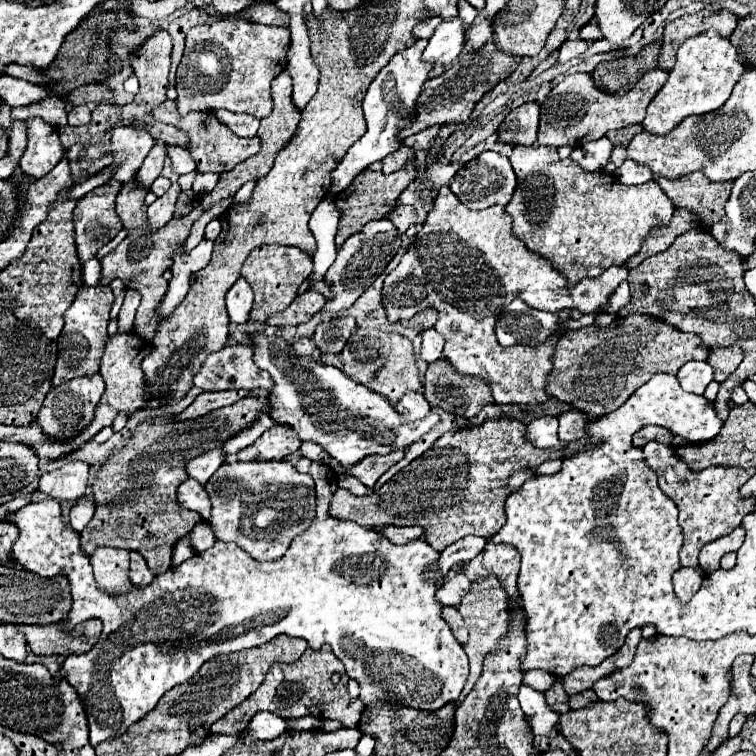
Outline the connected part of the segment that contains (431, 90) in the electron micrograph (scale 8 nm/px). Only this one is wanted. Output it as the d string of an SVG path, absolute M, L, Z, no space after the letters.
M487 41L481 49L469 51L467 55L463 55L463 59L459 59L449 71L429 79L425 83L425 89L419 97L417 103L417 119L413 121L413 125L409 129L403 129L399 133L401 139L407 139L409 135L415 135L431 125L449 125L449 123L465 123L475 107L475 103L489 93L499 81L507 79L519 65L521 59L513 59L513 55L503 55L503 51L497 47L497 43Z

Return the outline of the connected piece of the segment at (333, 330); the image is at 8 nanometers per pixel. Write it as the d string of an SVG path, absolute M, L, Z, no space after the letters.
M335 317L317 325L313 341L323 353L341 353L351 331L355 329L355 317Z

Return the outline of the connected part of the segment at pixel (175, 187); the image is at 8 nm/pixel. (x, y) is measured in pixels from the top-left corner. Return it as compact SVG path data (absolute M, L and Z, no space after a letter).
M173 183L163 197L159 197L153 205L147 207L147 221L151 229L161 229L173 217L173 207L175 207L179 193L181 193L179 183Z

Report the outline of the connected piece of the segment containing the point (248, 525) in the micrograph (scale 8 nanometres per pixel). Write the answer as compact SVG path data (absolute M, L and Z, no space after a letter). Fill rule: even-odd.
M235 461L225 463L205 485L213 511L211 527L221 541L241 545L253 559L271 561L285 555L291 539L303 533L315 515L315 487L309 475L297 473L289 461ZM247 487L281 487L247 493Z

